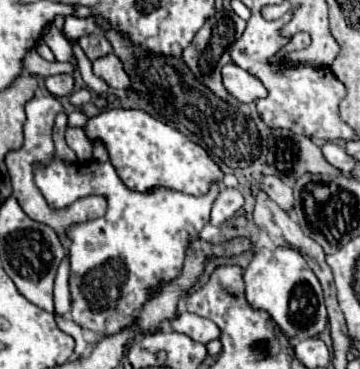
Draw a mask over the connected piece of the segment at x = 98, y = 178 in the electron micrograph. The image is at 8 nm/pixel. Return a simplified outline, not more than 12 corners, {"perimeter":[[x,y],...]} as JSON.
{"perimeter":[[54,158],[48,206],[68,232],[72,318],[96,332],[180,274],[220,192],[126,188],[110,162]]}

